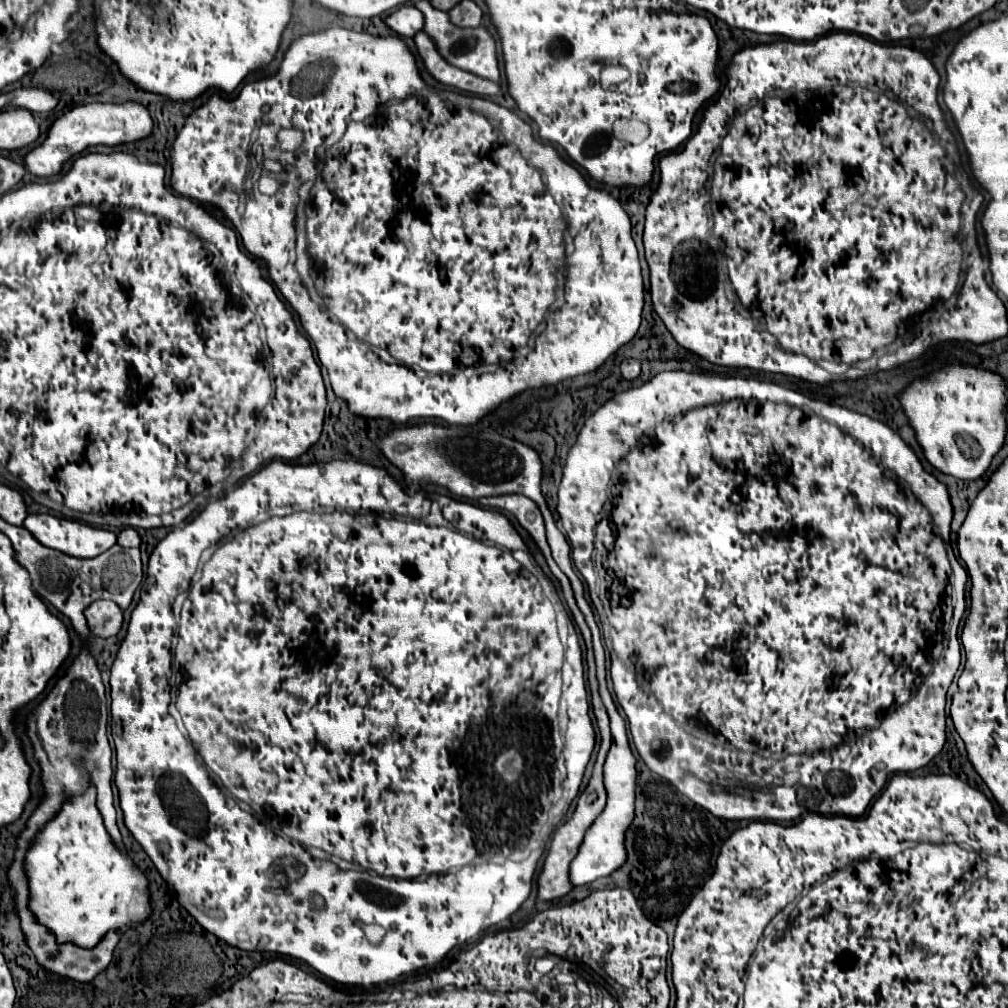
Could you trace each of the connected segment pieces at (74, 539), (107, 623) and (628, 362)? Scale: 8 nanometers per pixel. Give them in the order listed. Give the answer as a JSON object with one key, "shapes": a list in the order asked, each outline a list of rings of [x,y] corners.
{"shapes":[[[[49,513],[29,515],[23,521],[23,527],[27,527],[45,547],[81,559],[101,555],[117,543],[117,535],[109,529],[97,529],[81,521],[61,519]]],[[[95,601],[85,611],[91,633],[99,637],[117,635],[123,623],[123,611],[113,601]]],[[[625,359],[621,363],[621,375],[625,379],[635,379],[639,377],[639,373],[641,373],[641,363],[637,359]]]]}

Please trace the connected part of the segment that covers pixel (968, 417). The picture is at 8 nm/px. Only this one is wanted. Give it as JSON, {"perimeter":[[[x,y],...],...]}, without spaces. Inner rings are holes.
{"perimeter":[[[949,365],[925,381],[915,381],[899,399],[917,439],[921,437],[927,461],[945,475],[965,481],[981,477],[1005,441],[1005,381],[995,373]],[[963,449],[971,451],[973,459],[965,457]]]}

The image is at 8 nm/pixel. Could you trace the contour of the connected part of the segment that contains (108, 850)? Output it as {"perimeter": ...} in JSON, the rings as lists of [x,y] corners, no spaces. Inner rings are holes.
{"perimeter":[[[93,787],[83,795],[63,803],[59,815],[45,825],[43,833],[37,835],[35,845],[27,851],[25,869],[31,887],[31,911],[57,935],[59,941],[71,941],[81,947],[95,947],[109,929],[125,931],[127,927],[145,921],[151,913],[147,879],[129,857],[113,847],[111,837],[103,825],[103,817],[95,807]]]}

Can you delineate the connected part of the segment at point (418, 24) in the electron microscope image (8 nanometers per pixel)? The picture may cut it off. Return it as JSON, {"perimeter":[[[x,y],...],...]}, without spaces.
{"perimeter":[[[409,5],[397,9],[391,17],[387,17],[387,25],[401,37],[413,37],[425,27],[425,17],[417,7]]]}

